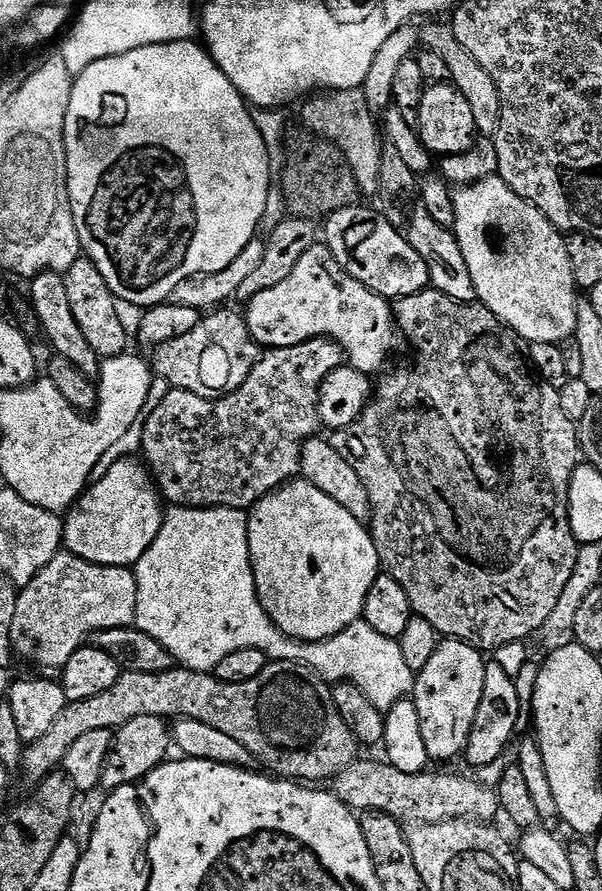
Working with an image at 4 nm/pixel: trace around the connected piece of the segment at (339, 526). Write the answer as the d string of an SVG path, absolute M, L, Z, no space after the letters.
M289 480L253 504L248 512L248 545L258 598L277 628L295 640L325 640L346 630L364 615L366 594L382 569L372 533L349 510L322 494L309 480Z

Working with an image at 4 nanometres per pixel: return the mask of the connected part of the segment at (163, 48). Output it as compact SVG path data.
M195 39L142 46L86 66L86 70L82 70L72 82L70 110L66 110L64 119L64 149L68 167L68 201L74 214L74 226L78 226L83 255L98 266L98 274L106 278L106 286L110 286L117 301L125 305L137 304L140 310L165 303L171 297L174 286L178 286L178 282L186 282L186 278L194 274L214 274L218 270L226 270L226 266L230 266L230 262L246 250L249 242L257 239L268 192L274 188L274 163L268 156L262 135L254 126L249 105L234 82L222 74L207 47Z

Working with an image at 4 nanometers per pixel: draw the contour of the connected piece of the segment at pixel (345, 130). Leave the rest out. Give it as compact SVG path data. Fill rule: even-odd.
M360 88L337 92L324 90L305 99L303 104L304 109L300 112L301 118L304 119L303 127L314 135L322 137L323 140L335 144L354 170L357 189L363 195L365 192L368 198L375 197L378 190L378 162L382 139L380 140L380 132L376 129L377 117L370 110L363 91Z

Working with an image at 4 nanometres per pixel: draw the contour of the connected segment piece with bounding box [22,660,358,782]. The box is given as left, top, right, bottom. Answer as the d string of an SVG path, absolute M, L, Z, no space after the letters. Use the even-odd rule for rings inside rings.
M273 660L265 663L265 668L261 670L257 676L249 675L242 682L222 682L214 674L207 672L195 672L189 668L181 668L174 666L169 672L163 672L162 674L138 674L137 672L125 672L121 671L118 682L114 682L114 686L110 686L110 690L102 690L102 694L94 694L94 698L82 698L82 702L74 702L73 704L67 704L62 710L62 714L58 714L58 718L50 726L50 731L46 734L42 734L42 738L31 741L24 749L22 772L32 779L32 782L39 782L44 779L50 772L57 771L63 765L64 758L70 746L74 745L74 742L78 741L78 738L82 737L82 734L87 734L90 730L108 730L113 731L122 726L126 726L126 722L130 722L130 718L142 718L142 714L150 714L151 716L163 716L165 718L179 718L185 720L186 718L194 718L198 722L206 722L206 726L214 726L214 730L222 730L222 734L230 734L230 738L235 738L241 746L246 746L246 750L250 750L253 761L265 764L263 767L267 769L271 775L277 778L283 778L285 780L294 780L297 782L316 782L312 780L328 780L331 781L340 772L346 770L348 766L356 762L358 759L358 741L356 736L352 732L352 728L342 718L342 714L338 714L338 710L334 706L334 698L332 697L332 688L330 686L318 686L318 682L314 682L310 678L312 671L306 667L305 664L295 664L294 662L286 662L285 660ZM304 684L316 684L318 686L318 692L298 692L304 688Z

